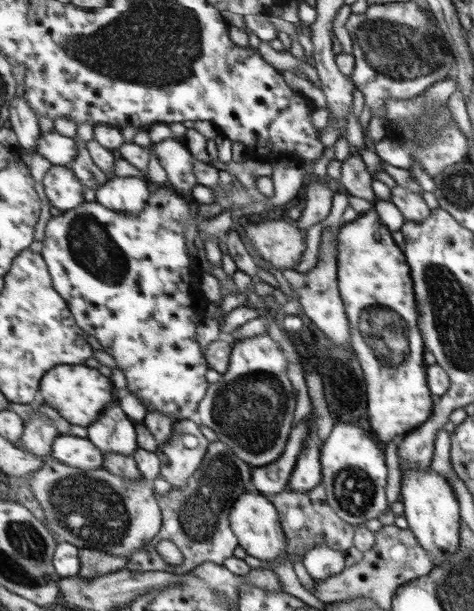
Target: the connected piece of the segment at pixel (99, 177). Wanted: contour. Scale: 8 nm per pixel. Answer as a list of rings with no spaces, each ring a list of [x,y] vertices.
[[[78,136],[75,139],[79,144],[79,156],[75,158],[70,167],[85,187],[97,192],[109,181],[110,176],[95,163],[90,151],[87,149],[87,142]]]

